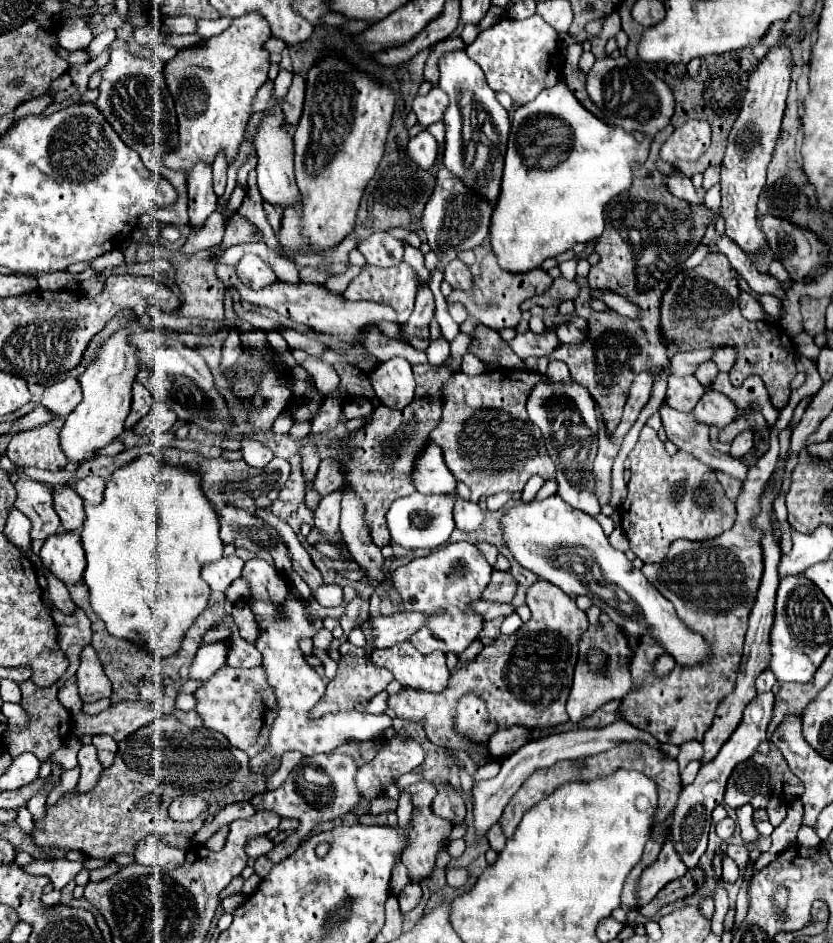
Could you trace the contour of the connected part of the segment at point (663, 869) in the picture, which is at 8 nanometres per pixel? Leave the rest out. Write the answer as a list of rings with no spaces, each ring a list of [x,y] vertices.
[[[669,835],[665,845],[661,847],[659,859],[649,869],[645,869],[641,875],[641,883],[637,891],[639,907],[649,903],[667,883],[671,883],[677,877],[683,877],[687,871],[689,869],[681,861],[681,855],[677,853],[677,849],[673,849],[673,839]]]

